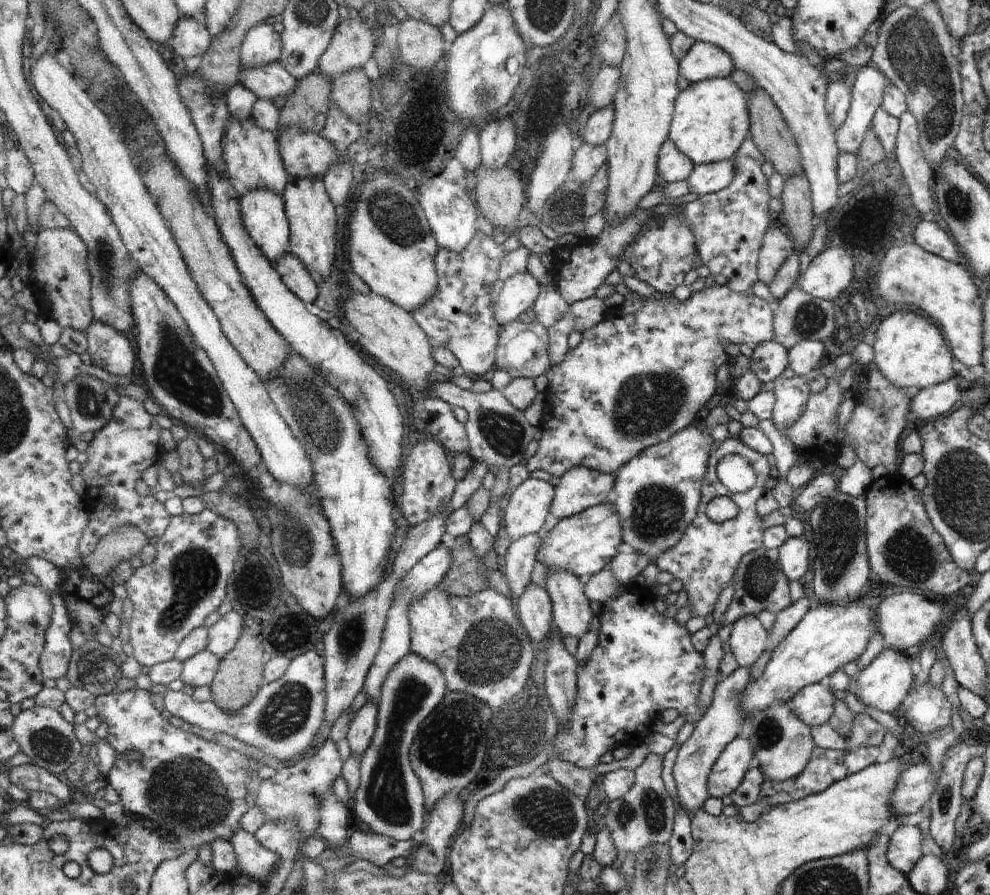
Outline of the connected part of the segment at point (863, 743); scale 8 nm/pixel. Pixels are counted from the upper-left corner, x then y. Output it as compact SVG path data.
M857 713L851 723L851 732L846 738L849 750L853 748L875 747L883 740L886 730L866 713Z

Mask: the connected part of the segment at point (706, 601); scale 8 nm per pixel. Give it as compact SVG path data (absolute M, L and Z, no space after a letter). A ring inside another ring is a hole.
M726 438L709 454L705 464L709 467L709 472L705 472L705 488L700 488L701 508L699 514L685 531L683 538L677 542L677 546L669 548L663 552L655 561L659 570L665 570L674 575L674 578L682 582L684 591L688 595L691 608L691 617L706 618L712 613L717 596L725 588L732 584L732 576L740 564L740 559L751 551L755 551L762 546L762 521L755 510L755 502L763 493L763 482L769 475L769 467L765 456L749 450L745 444L741 444L738 438ZM739 454L743 456L754 474L754 485L745 492L734 493L727 490L716 477L716 464L725 455ZM715 496L727 496L733 504L737 505L738 513L736 517L725 522L714 523L705 516L705 506Z

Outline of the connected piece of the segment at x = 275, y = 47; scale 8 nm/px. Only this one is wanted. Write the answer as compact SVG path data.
M261 23L251 28L241 46L241 61L245 68L261 68L277 62L283 56L281 34L271 24Z

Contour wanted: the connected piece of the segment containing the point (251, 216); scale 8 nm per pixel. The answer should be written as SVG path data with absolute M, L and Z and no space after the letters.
M271 188L250 189L245 196L240 198L241 214L245 222L245 228L253 242L261 248L261 252L271 260L273 264L290 253L292 228L288 219L284 196L275 194Z

